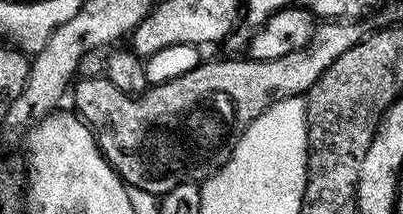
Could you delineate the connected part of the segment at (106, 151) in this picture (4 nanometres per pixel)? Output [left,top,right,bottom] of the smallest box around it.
[72,20,372,196]

